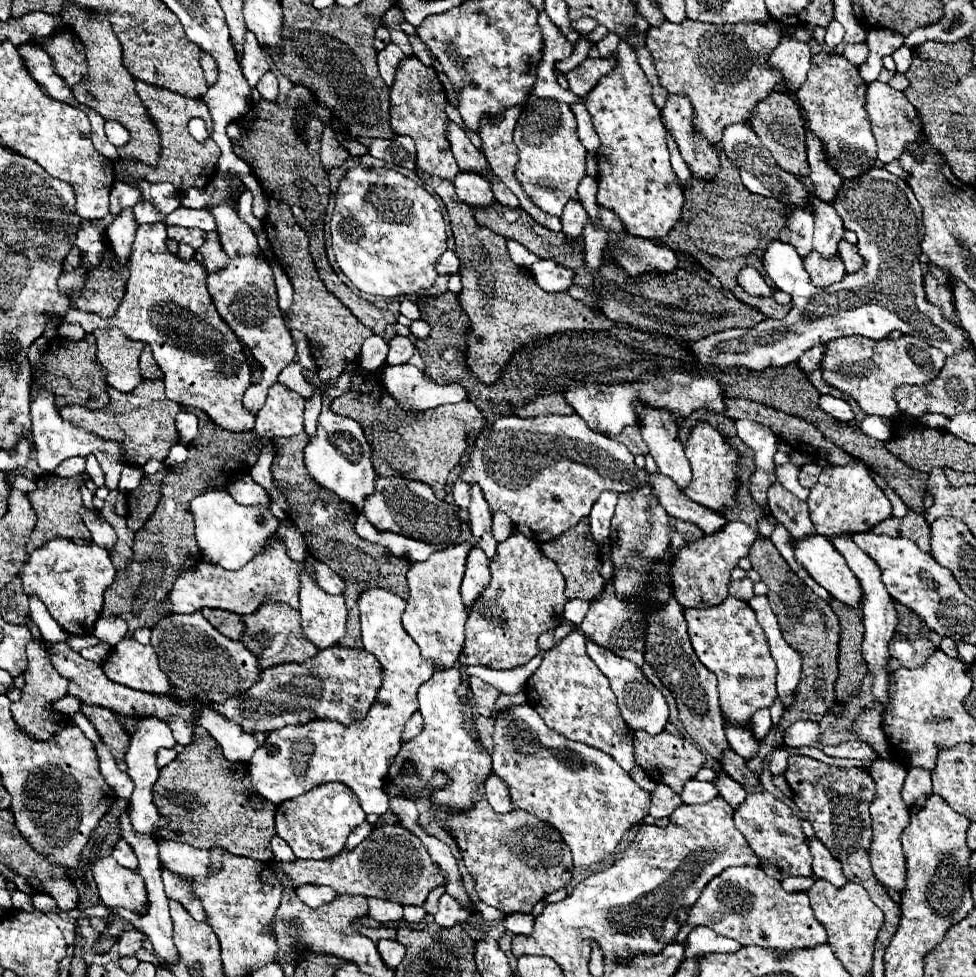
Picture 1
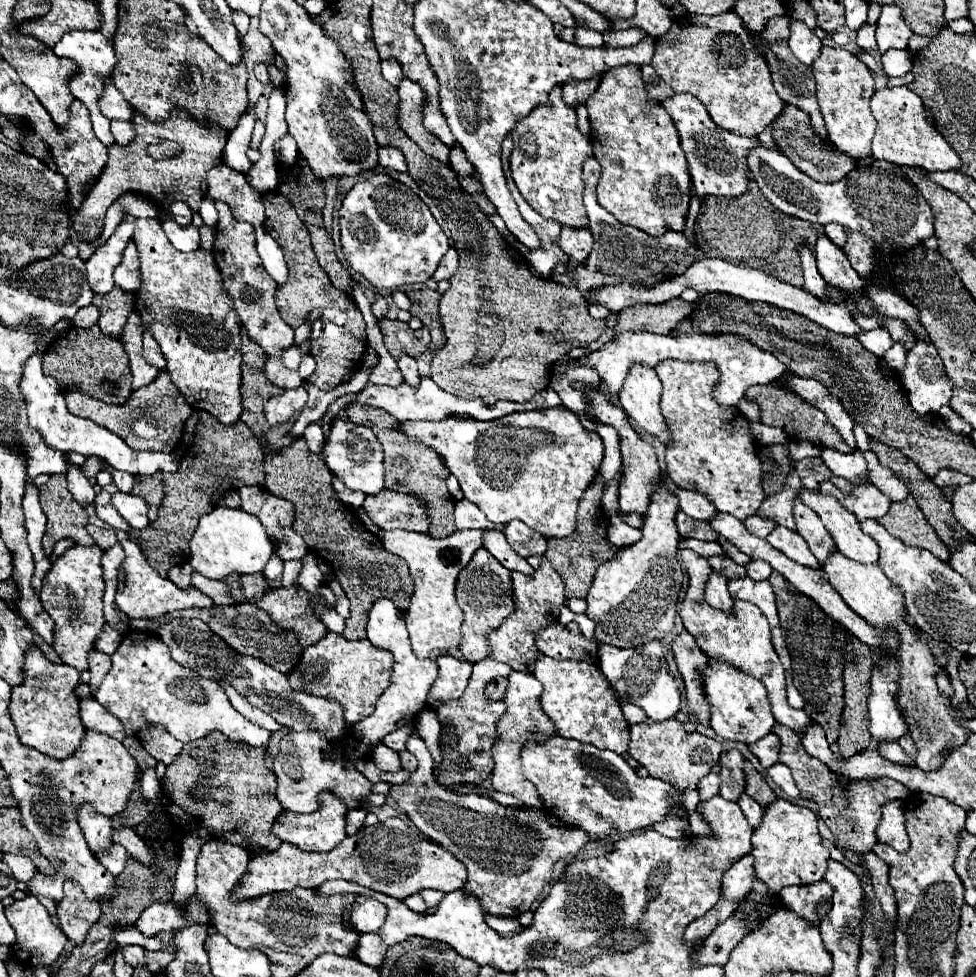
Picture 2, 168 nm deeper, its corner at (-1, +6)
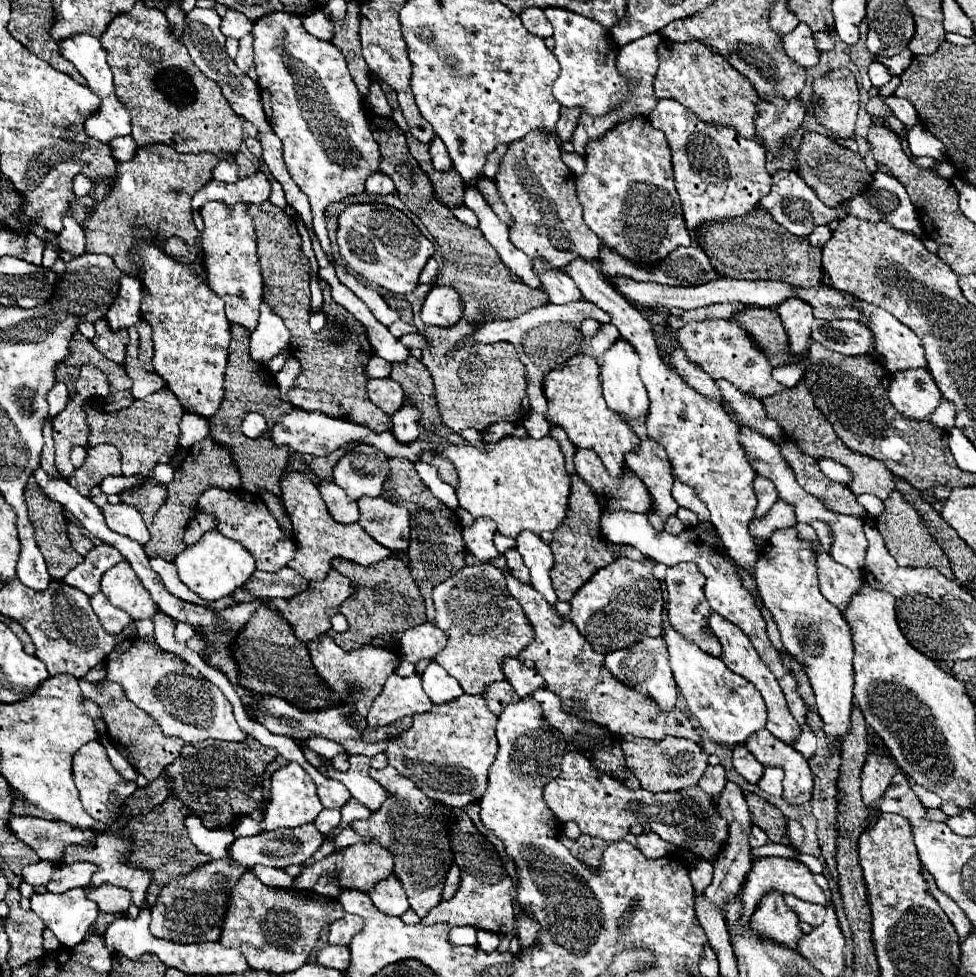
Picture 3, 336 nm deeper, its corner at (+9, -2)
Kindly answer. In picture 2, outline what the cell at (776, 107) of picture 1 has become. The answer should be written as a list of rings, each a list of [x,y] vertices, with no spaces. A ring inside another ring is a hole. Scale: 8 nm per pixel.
[[[786,104],[782,114],[774,120],[772,134],[774,134],[778,148],[794,162],[794,166],[822,184],[838,182],[840,178],[846,178],[846,174],[850,170],[856,168],[856,160],[844,156],[844,152],[840,152],[830,142],[820,142],[820,136],[812,130],[812,122],[810,122],[808,114],[804,114],[804,110],[796,108],[792,104]],[[852,162],[854,162],[854,166],[852,166]]]

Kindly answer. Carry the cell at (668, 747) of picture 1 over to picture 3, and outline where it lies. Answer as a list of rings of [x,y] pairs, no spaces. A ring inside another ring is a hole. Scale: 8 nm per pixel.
[[[626,734],[622,736],[622,750],[626,766],[640,780],[642,788],[650,792],[678,792],[684,788],[692,788],[698,784],[700,776],[708,766],[708,754],[702,750],[700,744],[676,736],[666,736],[664,740],[650,740]]]

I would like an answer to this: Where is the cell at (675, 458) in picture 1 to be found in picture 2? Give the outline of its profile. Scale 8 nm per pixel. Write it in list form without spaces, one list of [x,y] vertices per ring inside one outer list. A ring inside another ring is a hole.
[[[634,364],[618,394],[620,406],[640,428],[654,434],[660,442],[670,440],[670,432],[660,412],[660,378],[654,368]]]

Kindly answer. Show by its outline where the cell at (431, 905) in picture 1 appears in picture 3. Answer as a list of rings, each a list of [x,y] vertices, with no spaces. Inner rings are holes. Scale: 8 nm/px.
[[[392,766],[380,770],[370,768],[370,776],[394,794],[394,802],[382,804],[382,808],[372,812],[368,820],[354,820],[352,828],[366,840],[382,842],[382,846],[394,854],[394,870],[408,894],[410,908],[424,918],[442,900],[446,870],[452,864],[452,850],[446,838],[446,808],[430,800],[412,780],[398,774]]]

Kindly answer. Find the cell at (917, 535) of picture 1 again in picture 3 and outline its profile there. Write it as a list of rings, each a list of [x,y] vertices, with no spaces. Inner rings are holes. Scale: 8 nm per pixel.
[[[892,492],[890,498],[884,502],[884,512],[876,518],[876,528],[882,534],[888,552],[896,558],[900,566],[932,566],[940,570],[940,574],[944,574],[946,578],[954,578],[946,554],[928,534],[926,526],[920,522],[918,512],[902,498],[900,492]]]

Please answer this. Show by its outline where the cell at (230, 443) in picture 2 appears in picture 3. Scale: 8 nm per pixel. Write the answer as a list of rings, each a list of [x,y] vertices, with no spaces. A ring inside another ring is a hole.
[[[206,436],[202,442],[198,442],[198,452],[186,454],[178,470],[174,472],[174,480],[166,486],[168,498],[162,504],[162,508],[156,512],[154,522],[150,524],[150,542],[144,546],[148,558],[164,558],[164,560],[174,560],[176,554],[180,554],[186,544],[184,544],[184,530],[188,522],[194,518],[198,512],[198,498],[210,490],[210,488],[220,488],[220,490],[238,490],[242,486],[242,476],[236,468],[232,452],[218,444],[214,438]]]

